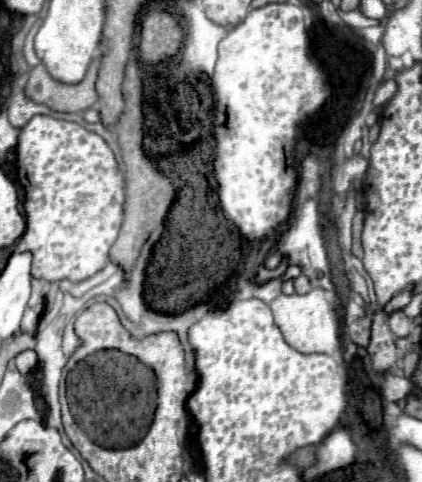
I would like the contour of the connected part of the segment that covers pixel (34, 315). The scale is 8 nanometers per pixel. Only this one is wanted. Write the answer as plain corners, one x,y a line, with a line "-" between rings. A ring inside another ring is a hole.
28,302
28,306
21,321
20,332
35,334
41,318
41,314
44,312
44,309
45,305
43,305
43,311
41,311
41,313
37,313
37,311
33,311
33,309
29,307

